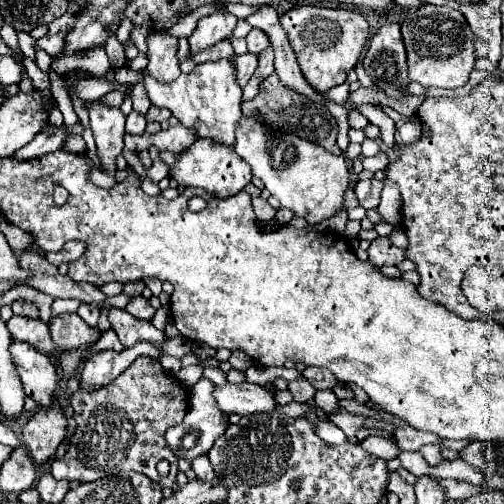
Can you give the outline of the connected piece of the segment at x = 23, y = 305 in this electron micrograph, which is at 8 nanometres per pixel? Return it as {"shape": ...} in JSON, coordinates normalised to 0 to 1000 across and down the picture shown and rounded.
{"shape":[[[28,597],[20,609],[24,609],[28,625],[75,633],[75,613],[71,613],[71,605],[63,605],[63,601],[56,601],[56,597]]]}

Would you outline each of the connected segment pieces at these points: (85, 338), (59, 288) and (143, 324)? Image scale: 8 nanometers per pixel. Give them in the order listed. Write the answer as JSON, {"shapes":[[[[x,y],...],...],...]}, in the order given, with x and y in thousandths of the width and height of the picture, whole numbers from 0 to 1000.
{"shapes":[[[[127,621],[99,641],[99,665],[115,692],[143,696],[187,685],[198,673],[198,653],[171,645],[155,621]]],[[[60,494],[44,498],[40,526],[63,538],[63,554],[52,565],[63,565],[67,573],[79,573],[83,581],[95,581],[103,589],[155,593],[163,601],[187,601],[198,613],[206,609],[210,585],[198,577],[194,565],[151,562],[151,558],[139,558],[139,550],[123,550],[111,526],[103,526],[95,514],[79,510],[67,498]]],[[[222,609],[214,617],[214,637],[246,688],[262,688],[274,677],[302,677],[302,681],[317,685],[329,673],[325,661],[317,653],[310,653],[298,637],[258,629],[258,621],[250,613]]]]}

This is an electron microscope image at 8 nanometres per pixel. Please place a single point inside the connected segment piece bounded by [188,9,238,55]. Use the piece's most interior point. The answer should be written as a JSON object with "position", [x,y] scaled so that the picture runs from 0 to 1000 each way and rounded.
{"position":[425,56]}

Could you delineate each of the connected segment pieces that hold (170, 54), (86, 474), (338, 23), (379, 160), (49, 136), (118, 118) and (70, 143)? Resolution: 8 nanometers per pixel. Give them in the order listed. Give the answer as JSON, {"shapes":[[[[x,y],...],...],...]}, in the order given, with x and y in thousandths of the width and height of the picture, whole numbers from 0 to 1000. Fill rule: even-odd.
{"shapes":[[[[298,65],[294,73],[294,149],[317,165],[341,165],[357,149],[349,117],[353,77],[325,65]]],[[[274,708],[246,740],[206,768],[202,780],[202,796],[143,796],[151,859],[135,899],[123,911],[103,915],[99,938],[115,950],[179,958],[230,942],[234,935],[274,935],[298,942],[302,954],[313,954],[321,966],[345,966],[353,907],[329,883],[325,859],[337,843],[365,831],[377,776],[337,736],[329,736],[313,712]],[[321,911],[337,915],[337,938],[329,946],[317,946],[310,935],[310,919]]],[[[587,14],[556,34],[560,58],[571,65],[575,89],[587,105],[591,129],[599,137],[603,157],[627,181],[655,181],[687,161],[694,137],[706,133],[726,81],[734,77],[730,46],[714,26],[687,18],[655,18],[655,14]]],[[[752,302],[750,308],[742,308],[738,312],[726,312],[718,323],[720,335],[726,339],[750,339],[750,335],[766,335],[766,327],[770,327],[770,308],[760,302]]],[[[99,248],[95,256],[79,260],[79,264],[67,272],[67,280],[60,280],[60,284],[48,288],[44,296],[36,296],[36,300],[24,308],[24,315],[60,319],[60,315],[67,315],[67,312],[83,312],[83,308],[91,308],[91,304],[115,300],[115,296],[123,292],[123,284],[127,284],[123,260],[119,260],[115,252],[107,252],[107,248]]],[[[187,204],[179,212],[179,256],[187,264],[190,280],[190,304],[202,323],[202,339],[210,347],[230,347],[230,312],[242,304],[246,288],[246,240],[250,232],[242,228],[238,216],[222,216],[210,208]]],[[[131,264],[131,272],[123,296],[135,296],[145,304],[163,304],[171,298],[171,284],[161,268]]]]}

